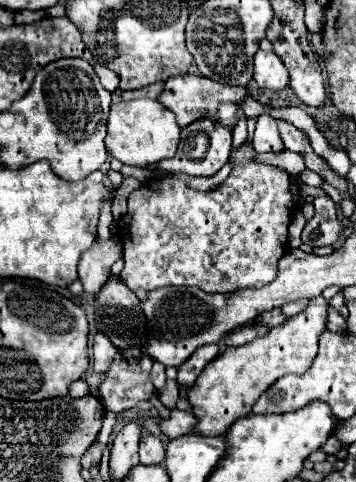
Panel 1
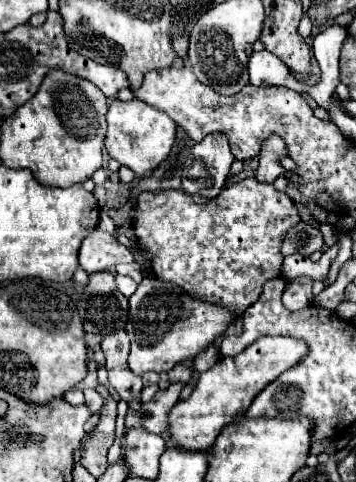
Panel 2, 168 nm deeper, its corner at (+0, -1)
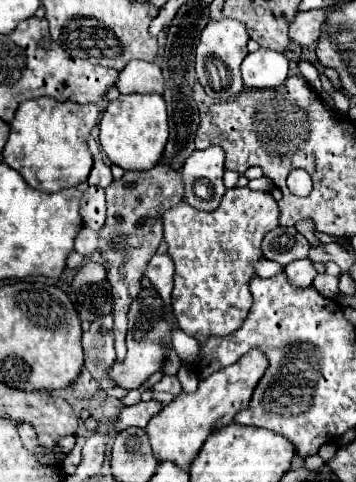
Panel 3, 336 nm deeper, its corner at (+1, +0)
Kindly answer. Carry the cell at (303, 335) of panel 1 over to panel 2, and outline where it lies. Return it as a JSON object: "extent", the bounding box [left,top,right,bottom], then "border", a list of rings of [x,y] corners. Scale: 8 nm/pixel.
{"extent":[169,337,309,449],"border":[[[261,337],[259,341],[255,341],[253,345],[245,347],[239,355],[235,357],[221,357],[207,373],[201,373],[191,395],[185,401],[179,401],[171,413],[169,413],[169,433],[171,439],[175,441],[175,445],[183,445],[183,449],[211,449],[215,443],[215,437],[219,435],[219,431],[245,417],[247,407],[251,405],[251,401],[255,399],[255,395],[259,395],[265,385],[269,385],[271,381],[275,381],[281,373],[293,369],[305,355],[309,353],[309,347],[295,337]]]}

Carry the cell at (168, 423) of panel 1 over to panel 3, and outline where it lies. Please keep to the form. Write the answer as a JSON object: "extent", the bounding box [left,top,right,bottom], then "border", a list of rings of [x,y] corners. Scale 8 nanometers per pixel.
{"extent":[114,400,162,432],"border":[[[148,400],[148,402],[138,402],[134,406],[122,408],[122,412],[118,414],[116,422],[114,422],[114,430],[122,432],[130,426],[138,426],[138,428],[146,428],[146,424],[150,422],[152,416],[156,416],[160,412],[162,404],[156,400]]]}

